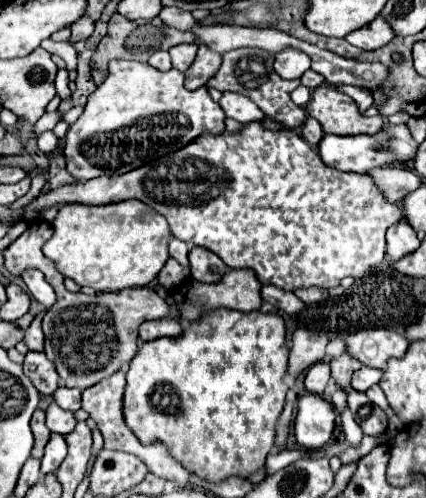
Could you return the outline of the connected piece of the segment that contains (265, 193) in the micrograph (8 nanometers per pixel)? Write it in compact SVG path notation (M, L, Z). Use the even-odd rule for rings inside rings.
M260 121L244 123L240 131L234 133L200 135L200 139L194 139L188 147L118 177L96 177L44 191L22 207L18 219L28 211L40 213L42 209L66 203L108 205L126 199L138 199L162 213L176 239L210 249L232 269L254 269L264 285L274 285L284 291L306 287L332 289L338 287L344 277L362 279L380 267L386 251L386 229L402 219L402 209L380 195L370 175L342 173L326 167L318 151L312 149L310 143L304 143L300 135L290 129L270 131Z

